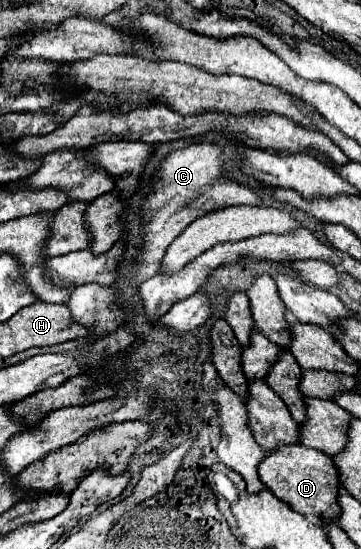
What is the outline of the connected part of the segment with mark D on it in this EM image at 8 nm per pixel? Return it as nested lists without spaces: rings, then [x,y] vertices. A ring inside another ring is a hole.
[[[303,444],[295,446],[281,446],[275,452],[269,452],[267,458],[259,466],[259,476],[267,484],[267,488],[293,506],[295,512],[313,514],[319,524],[333,522],[339,518],[339,504],[335,498],[339,496],[339,470],[335,470],[335,462],[329,456],[321,454],[319,450],[305,448]]]

